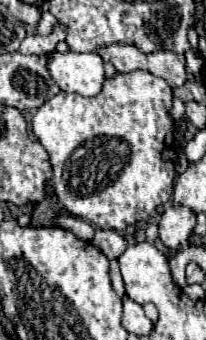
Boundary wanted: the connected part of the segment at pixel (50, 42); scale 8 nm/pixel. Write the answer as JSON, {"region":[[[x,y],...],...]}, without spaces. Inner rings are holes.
{"region":[[[59,25],[55,27],[55,31],[49,35],[49,37],[43,37],[39,33],[35,35],[27,35],[19,47],[21,53],[35,53],[35,55],[47,55],[55,49],[57,41],[63,41],[65,39],[65,27]]]}

